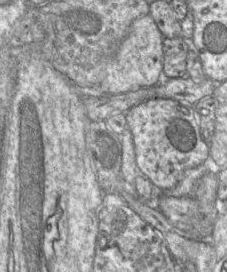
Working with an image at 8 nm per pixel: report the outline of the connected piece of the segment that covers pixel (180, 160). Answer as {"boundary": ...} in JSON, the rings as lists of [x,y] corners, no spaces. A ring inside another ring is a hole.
{"boundary":[[[150,98],[126,112],[127,128],[134,142],[136,163],[143,175],[160,190],[172,189],[188,169],[203,164],[210,156],[193,106],[174,99]]]}

